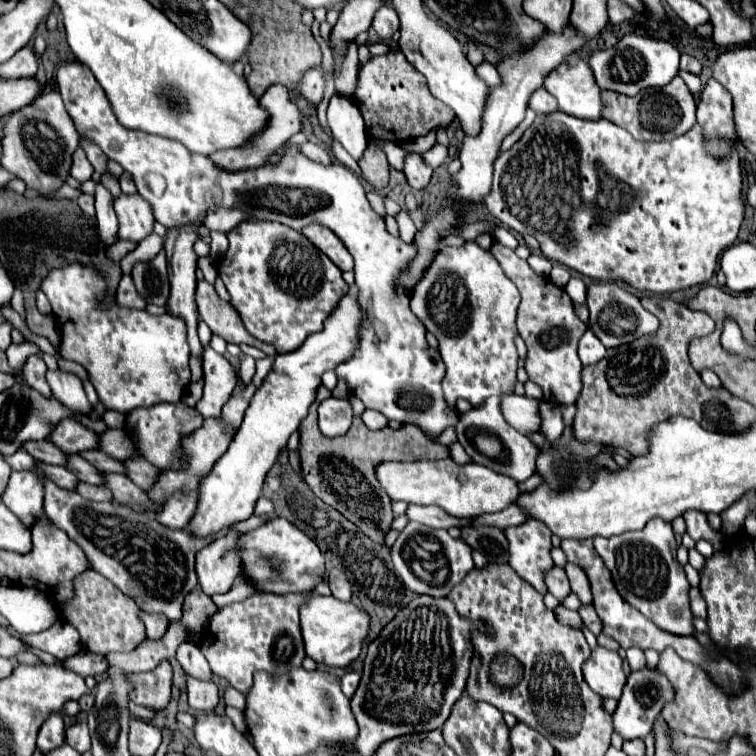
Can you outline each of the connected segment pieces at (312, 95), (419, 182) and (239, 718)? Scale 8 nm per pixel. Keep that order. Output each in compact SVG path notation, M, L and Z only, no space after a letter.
M316 67L316 69L308 69L308 75L304 75L302 85L300 85L300 93L310 101L312 107L316 107L322 99L322 91L324 91L324 69Z
M410 153L404 161L404 175L412 189L426 189L432 177L432 169L424 163L422 155Z
M226 707L226 715L234 721L234 727L236 727L240 733L250 735L250 733L248 733L248 723L246 723L246 717L244 717L242 711L238 711L238 709L234 709L234 707Z

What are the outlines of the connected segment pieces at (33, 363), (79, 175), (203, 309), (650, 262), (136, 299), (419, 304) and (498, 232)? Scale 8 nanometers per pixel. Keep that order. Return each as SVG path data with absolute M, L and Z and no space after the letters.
M30 355L26 365L24 365L24 381L36 389L40 395L44 397L50 397L50 389L48 389L48 383L46 383L46 363L42 361L42 357L38 355Z
M78 147L72 155L72 167L70 167L70 177L78 179L80 183L86 181L86 179L92 179L94 175L94 169L90 165L90 161L86 159L86 151L82 147Z
M200 279L196 285L196 309L198 309L200 319L212 329L212 333L220 335L228 343L236 343L236 345L246 343L246 345L252 345L252 347L264 351L270 357L278 355L272 345L258 341L256 337L252 337L246 331L236 309L230 303L224 303L218 297L216 289L204 279Z
M554 111L548 115L536 115L534 123L526 129L524 137L512 145L512 149L504 151L494 165L494 183L492 191L486 197L488 211L502 223L514 229L520 235L534 235L540 243L540 251L544 257L558 261L570 269L576 269L578 273L598 279L598 281L624 281L636 291L648 291L648 293L672 293L678 289L688 289L694 285L704 285L710 281L710 277L716 271L718 255L726 251L738 237L738 229L744 217L744 199L742 199L742 171L738 163L738 153L732 151L730 157L714 159L706 153L706 141L700 133L700 125L694 125L688 133L672 139L672 141L636 141L632 135L628 135L624 129L612 125L606 119L600 121L584 121L576 119L572 115L566 115L562 111Z
M122 275L118 291L116 291L116 301L122 307L130 309L146 309L146 301L140 297L140 293L134 287L134 281L130 275Z
M468 241L464 247L442 249L420 285L416 285L410 309L424 323L426 331L438 339L438 351L446 365L442 391L450 409L456 399L466 399L476 407L490 395L504 397L514 393L518 303L520 293L516 285L504 275L494 255L480 249L474 241Z
M496 225L496 227L490 231L490 237L494 237L494 241L498 241L498 243L502 243L504 247L510 247L510 249L514 249L514 247L518 245L516 237L514 237L506 227L502 227L502 225Z

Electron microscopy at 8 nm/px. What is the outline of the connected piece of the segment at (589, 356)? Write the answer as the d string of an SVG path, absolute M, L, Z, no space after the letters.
M588 329L580 343L578 343L578 357L582 361L582 365L594 365L598 363L602 357L606 355L606 347L600 343L600 339L594 337L594 333Z

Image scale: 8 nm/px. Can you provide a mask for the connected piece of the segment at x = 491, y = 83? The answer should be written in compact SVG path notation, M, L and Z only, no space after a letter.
M482 61L482 63L476 67L476 75L478 75L488 87L496 87L496 85L500 85L498 71L496 71L496 67L490 65L488 61Z

